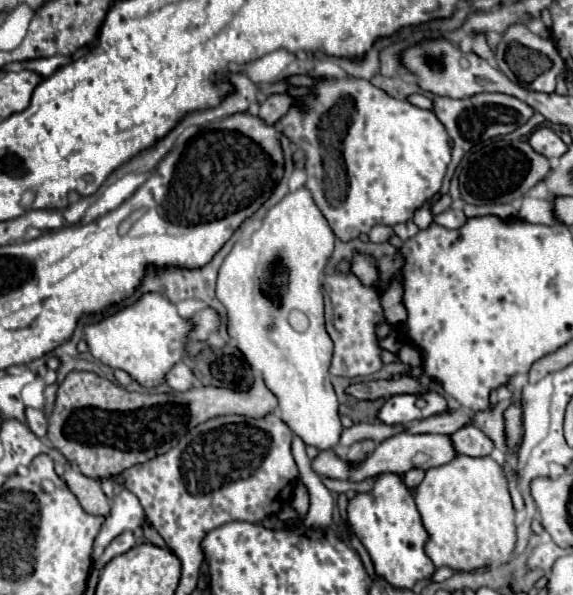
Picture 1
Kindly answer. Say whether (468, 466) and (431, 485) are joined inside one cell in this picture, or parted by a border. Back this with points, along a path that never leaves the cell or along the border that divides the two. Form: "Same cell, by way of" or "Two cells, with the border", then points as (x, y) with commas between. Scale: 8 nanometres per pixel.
Same cell, by way of (466, 478)

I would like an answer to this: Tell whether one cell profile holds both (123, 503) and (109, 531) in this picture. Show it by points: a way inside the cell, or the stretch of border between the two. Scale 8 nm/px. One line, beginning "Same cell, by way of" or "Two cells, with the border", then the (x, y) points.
Same cell, by way of (120, 517)

